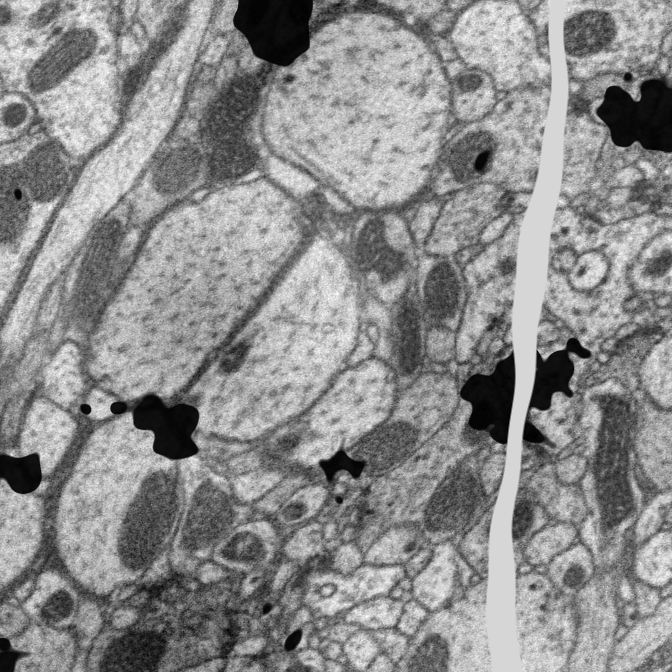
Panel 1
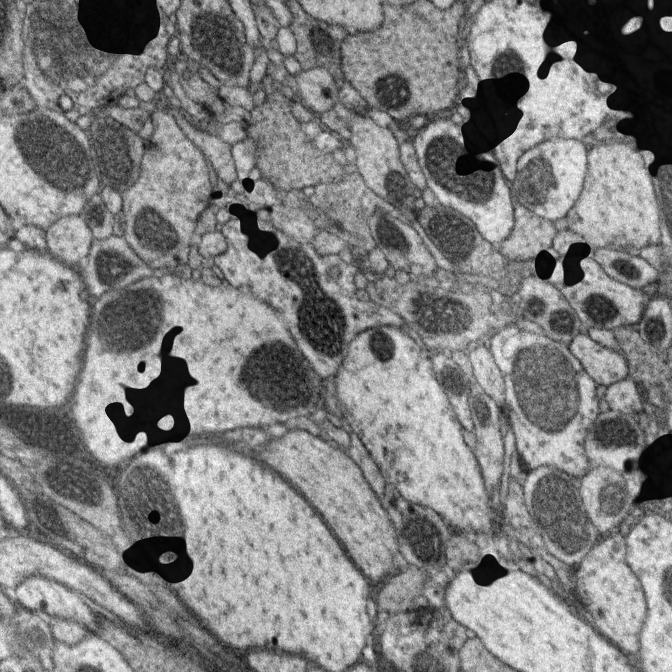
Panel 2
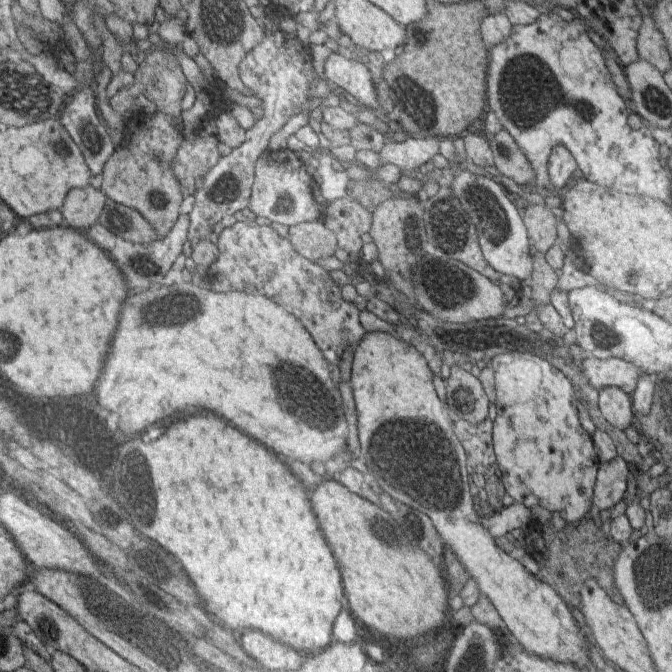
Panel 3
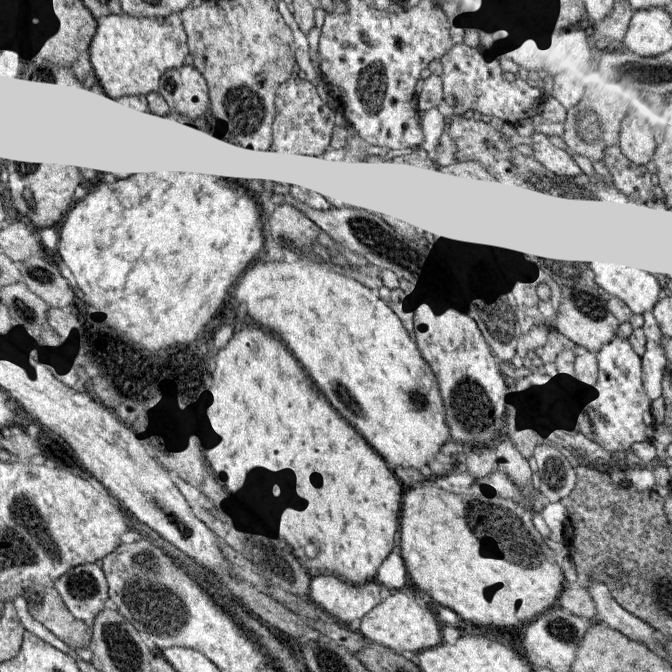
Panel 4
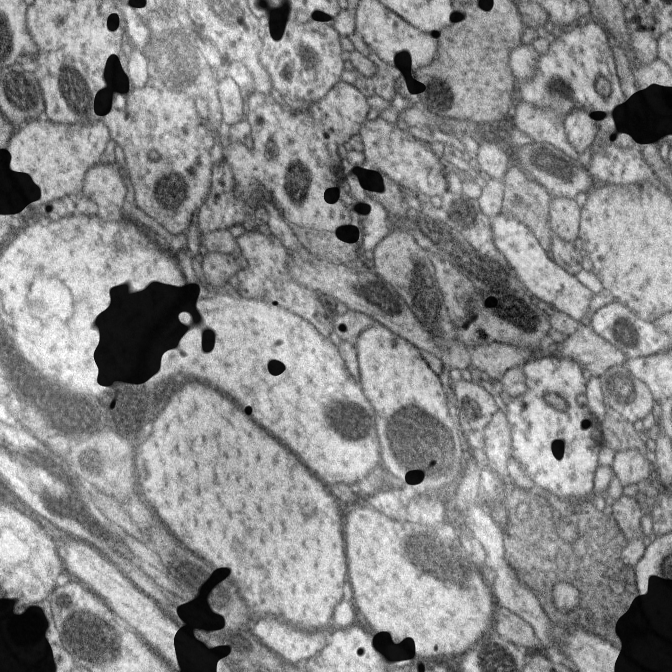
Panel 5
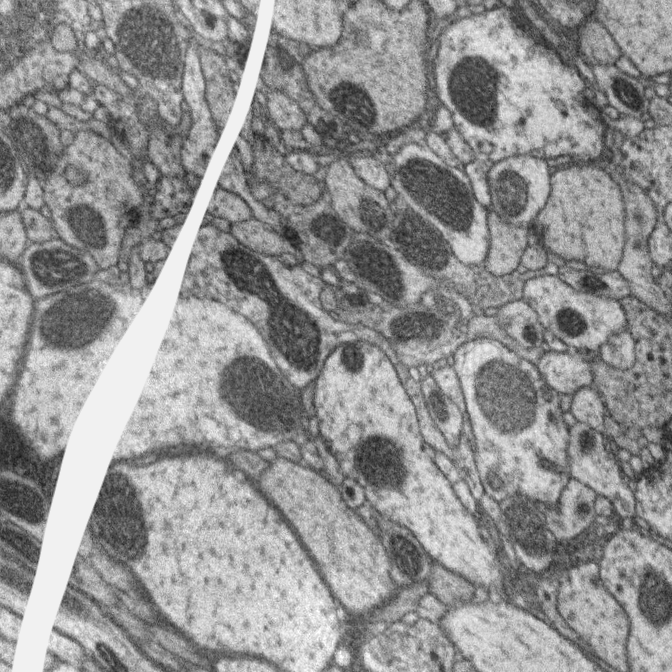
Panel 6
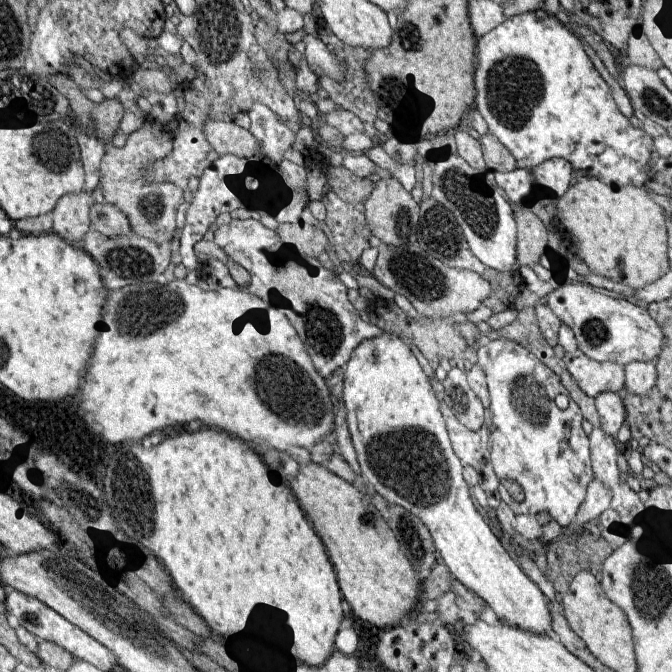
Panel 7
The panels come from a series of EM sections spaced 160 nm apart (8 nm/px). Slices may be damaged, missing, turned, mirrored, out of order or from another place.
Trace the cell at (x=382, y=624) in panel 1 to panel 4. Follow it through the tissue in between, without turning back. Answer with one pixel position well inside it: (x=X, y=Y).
(x=655, y=361)

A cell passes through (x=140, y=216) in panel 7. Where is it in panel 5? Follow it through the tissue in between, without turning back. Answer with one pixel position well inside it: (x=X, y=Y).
(x=167, y=148)

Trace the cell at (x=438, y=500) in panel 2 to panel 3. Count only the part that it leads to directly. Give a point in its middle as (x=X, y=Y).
(x=406, y=439)

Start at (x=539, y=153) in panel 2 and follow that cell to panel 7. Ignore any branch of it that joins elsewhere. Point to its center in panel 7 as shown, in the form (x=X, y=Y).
(x=551, y=179)

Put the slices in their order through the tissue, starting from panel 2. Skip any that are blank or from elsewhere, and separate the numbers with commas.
2, 6, 7, 3, 5, 4, 1

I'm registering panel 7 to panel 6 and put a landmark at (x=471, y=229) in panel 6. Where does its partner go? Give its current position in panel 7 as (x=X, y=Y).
(x=485, y=229)

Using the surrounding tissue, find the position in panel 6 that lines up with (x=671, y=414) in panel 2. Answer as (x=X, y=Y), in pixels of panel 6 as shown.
(x=631, y=428)

